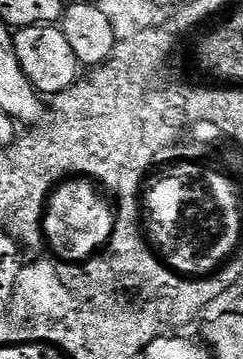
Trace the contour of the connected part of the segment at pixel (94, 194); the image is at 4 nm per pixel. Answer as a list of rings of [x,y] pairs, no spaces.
[[[88,174],[79,183],[84,192],[81,193],[80,204],[76,208],[72,208],[72,202],[76,199],[75,193],[68,185],[55,183],[42,205],[40,222],[47,250],[51,251],[52,257],[62,257],[62,261],[71,263],[81,263],[86,261],[86,257],[96,255],[98,249],[102,249],[102,245],[110,241],[115,225],[114,209],[102,181]]]

